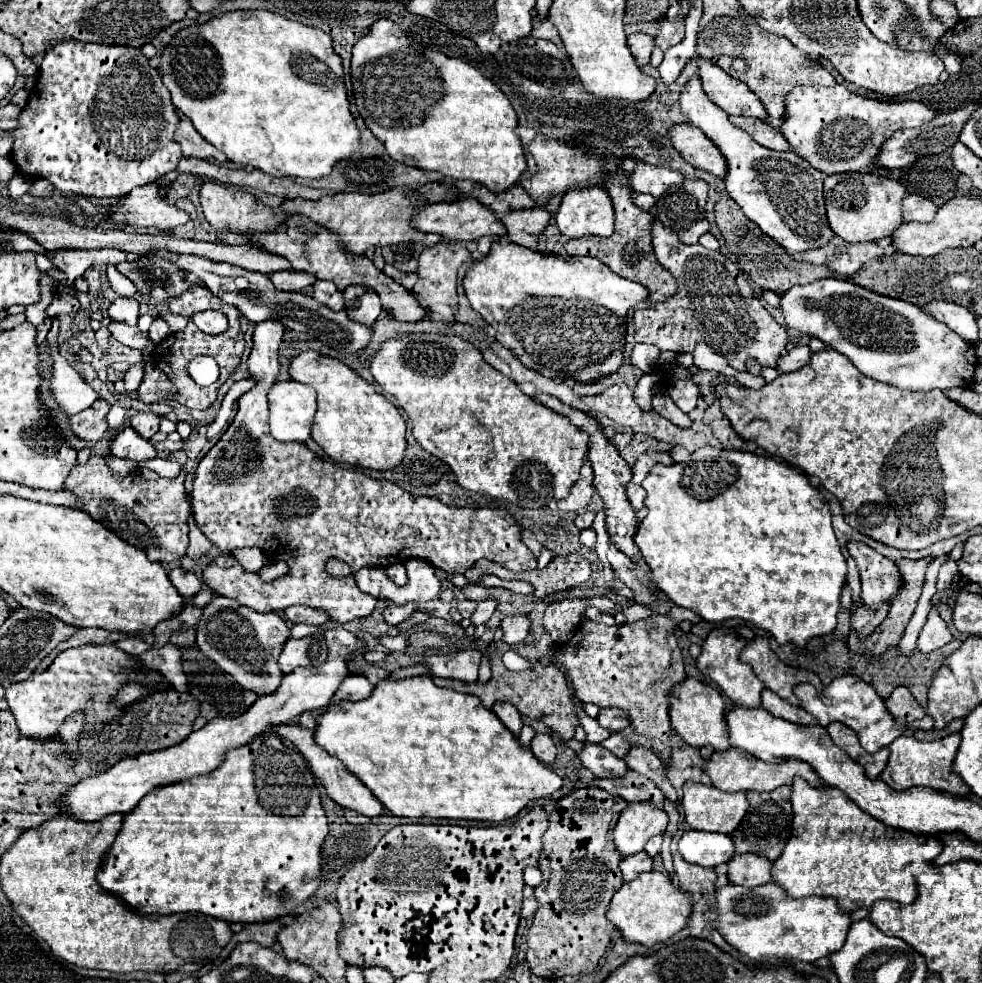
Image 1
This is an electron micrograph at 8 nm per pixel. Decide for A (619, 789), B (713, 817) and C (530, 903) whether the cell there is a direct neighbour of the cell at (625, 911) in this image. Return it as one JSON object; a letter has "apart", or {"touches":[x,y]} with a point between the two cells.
{"A":"apart","B":"apart","C":"apart"}

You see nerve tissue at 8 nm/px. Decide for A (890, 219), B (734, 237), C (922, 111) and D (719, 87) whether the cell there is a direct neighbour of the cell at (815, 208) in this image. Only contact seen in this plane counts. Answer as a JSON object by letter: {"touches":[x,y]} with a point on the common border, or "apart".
{"A":{"touches":[825,208]},"B":{"touches":[756,224]},"C":{"touches":[807,162]},"D":{"touches":[709,97]}}

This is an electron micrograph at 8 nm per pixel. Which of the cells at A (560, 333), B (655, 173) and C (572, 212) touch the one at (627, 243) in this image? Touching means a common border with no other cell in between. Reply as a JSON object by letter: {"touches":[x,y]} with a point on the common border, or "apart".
{"A":{"touches":[613,271]},"B":{"touches":[630,183]},"C":{"touches":[613,221]}}

